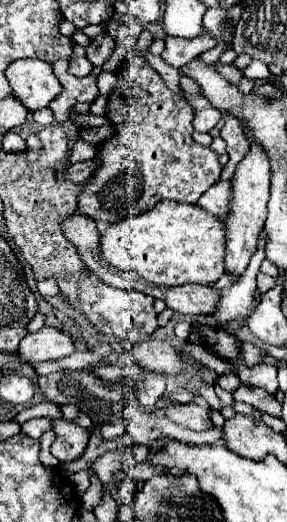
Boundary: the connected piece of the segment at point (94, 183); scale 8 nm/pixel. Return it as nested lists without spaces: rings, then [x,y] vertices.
[[[143,30],[127,64],[115,72],[119,84],[107,98],[107,118],[113,126],[113,136],[97,146],[95,160],[99,166],[79,192],[79,212],[107,224],[151,210],[159,200],[195,204],[221,174],[217,154],[211,148],[199,148],[191,138],[193,106],[169,90],[161,74],[143,58],[151,42],[153,34]]]

